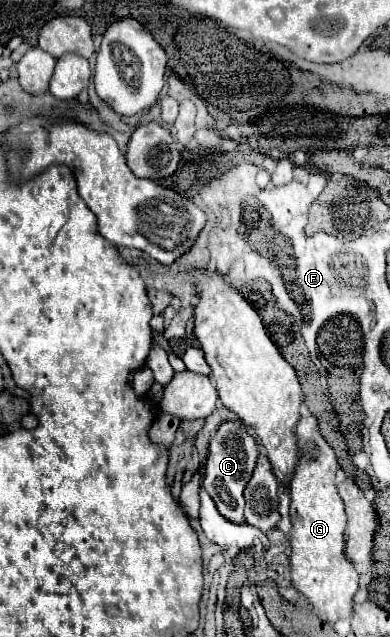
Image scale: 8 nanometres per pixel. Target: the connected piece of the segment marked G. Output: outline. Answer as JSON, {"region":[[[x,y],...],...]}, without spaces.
{"region":[[[311,415],[297,423],[297,453],[299,461],[289,483],[291,495],[291,583],[307,597],[315,611],[323,613],[327,621],[347,619],[353,609],[353,595],[357,591],[357,571],[345,559],[345,511],[343,501],[335,487],[337,457],[329,443],[323,439],[317,427],[317,419]]]}

